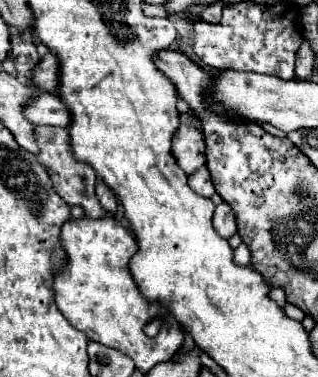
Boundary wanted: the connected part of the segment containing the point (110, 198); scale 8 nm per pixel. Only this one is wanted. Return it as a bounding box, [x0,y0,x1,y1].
[95,182,117,212]

